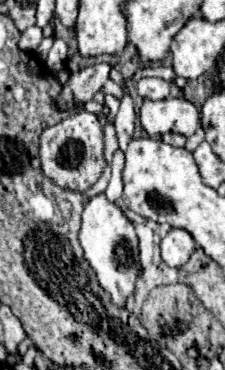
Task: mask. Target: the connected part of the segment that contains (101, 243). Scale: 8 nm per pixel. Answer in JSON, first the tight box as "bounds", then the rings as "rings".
{"bounds":[78,194,142,308],"rings":[[[104,194],[92,198],[84,212],[82,212],[82,226],[78,234],[80,246],[84,250],[84,258],[88,260],[90,268],[96,272],[100,286],[110,294],[112,302],[118,308],[124,308],[128,298],[134,292],[134,284],[142,274],[138,264],[138,236],[134,224],[122,214],[118,206],[106,200]]]}

